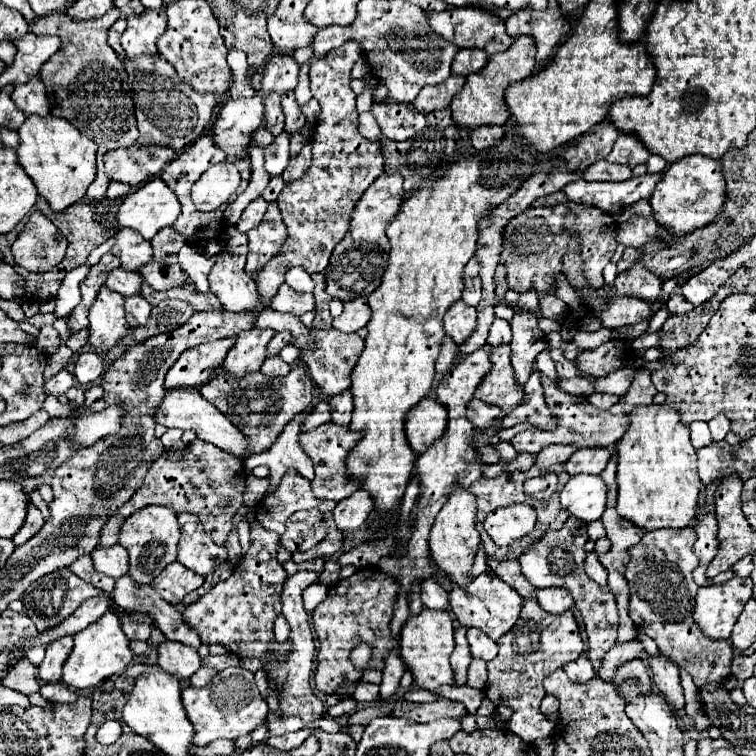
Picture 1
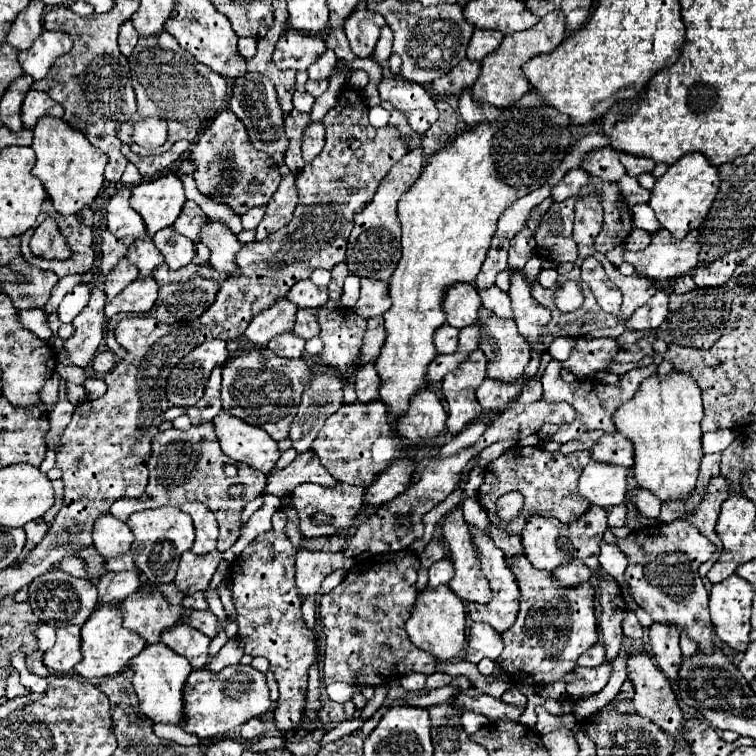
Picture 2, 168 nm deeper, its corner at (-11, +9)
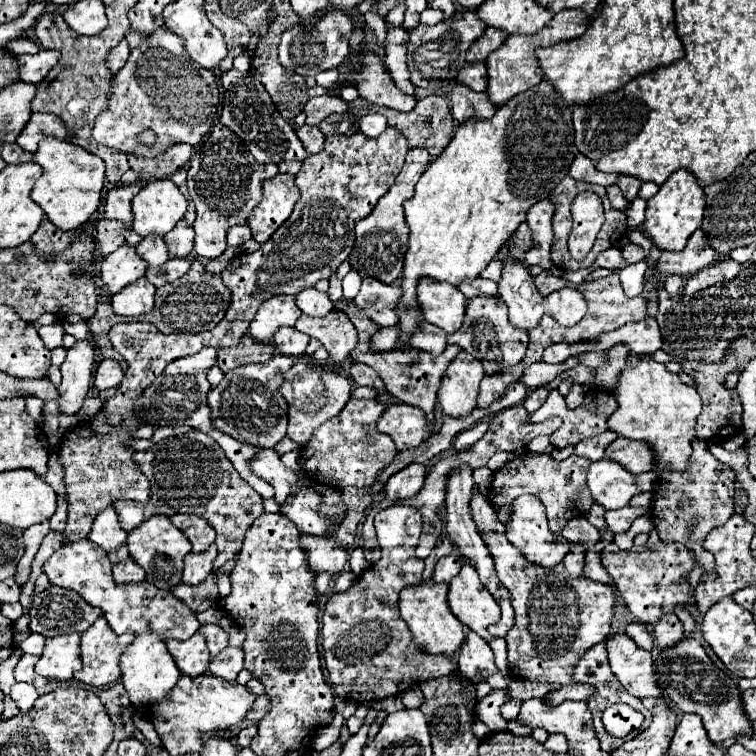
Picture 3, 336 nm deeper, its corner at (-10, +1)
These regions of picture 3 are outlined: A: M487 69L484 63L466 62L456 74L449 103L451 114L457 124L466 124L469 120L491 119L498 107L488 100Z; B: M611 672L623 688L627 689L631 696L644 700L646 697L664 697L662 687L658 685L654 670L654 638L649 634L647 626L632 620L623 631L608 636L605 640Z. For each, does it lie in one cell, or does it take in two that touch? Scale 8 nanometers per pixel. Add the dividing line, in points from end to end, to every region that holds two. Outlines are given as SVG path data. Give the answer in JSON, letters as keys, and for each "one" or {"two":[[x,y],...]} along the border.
{"A":{"two":[[455,83],[464,84],[473,90],[485,92]]},"B":{"two":[[623,630],[637,645],[644,650],[652,652]]}}

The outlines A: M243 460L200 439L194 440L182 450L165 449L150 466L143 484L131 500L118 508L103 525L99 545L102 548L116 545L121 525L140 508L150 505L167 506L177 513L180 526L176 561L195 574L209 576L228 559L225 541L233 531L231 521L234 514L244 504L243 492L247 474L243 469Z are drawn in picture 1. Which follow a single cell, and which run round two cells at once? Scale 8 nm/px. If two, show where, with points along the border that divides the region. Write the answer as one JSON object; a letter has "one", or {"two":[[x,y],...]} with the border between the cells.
{"A":{"two":[[177,514],[183,511],[193,513],[198,518],[204,531],[216,543],[223,545]]}}

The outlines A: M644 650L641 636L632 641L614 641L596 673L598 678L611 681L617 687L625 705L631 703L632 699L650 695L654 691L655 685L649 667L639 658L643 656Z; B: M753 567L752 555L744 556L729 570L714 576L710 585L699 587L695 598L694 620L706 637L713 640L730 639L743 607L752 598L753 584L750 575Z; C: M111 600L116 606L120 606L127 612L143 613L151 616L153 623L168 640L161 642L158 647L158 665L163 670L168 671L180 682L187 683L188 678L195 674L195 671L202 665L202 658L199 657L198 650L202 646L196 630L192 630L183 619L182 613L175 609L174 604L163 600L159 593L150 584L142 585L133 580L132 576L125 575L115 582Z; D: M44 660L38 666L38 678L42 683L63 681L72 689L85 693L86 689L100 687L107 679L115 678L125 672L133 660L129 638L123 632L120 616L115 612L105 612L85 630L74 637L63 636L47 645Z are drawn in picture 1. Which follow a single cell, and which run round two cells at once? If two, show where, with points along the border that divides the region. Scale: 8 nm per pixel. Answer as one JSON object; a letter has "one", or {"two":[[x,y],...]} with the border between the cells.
{"A":{"two":[[638,658],[635,657],[622,663],[613,672],[611,680]]},"B":{"two":[[749,577],[734,576],[722,583],[711,582]]},"C":{"two":[[168,639],[180,641],[197,651]]},"D":{"two":[[74,637],[72,650],[61,668],[62,680]]}}

